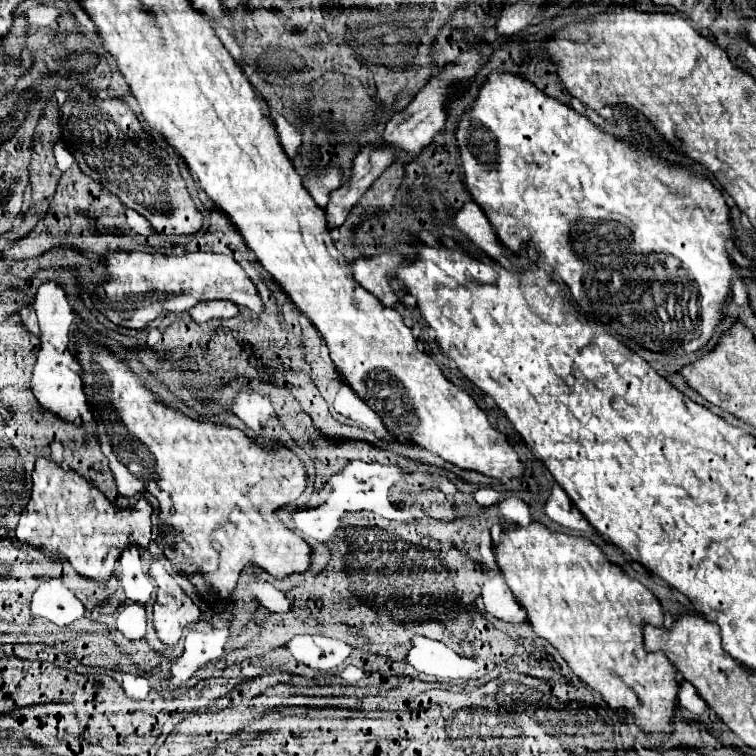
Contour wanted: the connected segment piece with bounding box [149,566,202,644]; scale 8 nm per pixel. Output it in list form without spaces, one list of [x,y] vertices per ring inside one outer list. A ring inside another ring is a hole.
[[[151,566],[149,574],[158,584],[154,602],[154,628],[162,642],[174,644],[182,632],[200,620],[200,606],[176,584],[174,576],[161,566]]]

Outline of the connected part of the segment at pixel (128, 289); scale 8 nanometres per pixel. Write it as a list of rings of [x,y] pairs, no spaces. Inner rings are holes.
[[[108,252],[104,258],[112,264],[112,270],[108,282],[100,288],[94,306],[100,312],[110,310],[108,318],[124,328],[142,330],[160,312],[188,310],[204,300],[232,300],[256,314],[266,310],[256,284],[246,276],[244,268],[226,254],[194,252],[184,256],[164,256],[144,252]]]

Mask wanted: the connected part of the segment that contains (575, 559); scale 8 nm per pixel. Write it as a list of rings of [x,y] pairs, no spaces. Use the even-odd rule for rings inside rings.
[[[532,520],[528,526],[514,526],[514,530],[504,530],[502,536],[500,536],[500,542],[494,544],[494,558],[496,558],[496,564],[500,568],[500,574],[504,576],[508,588],[512,590],[512,594],[516,596],[516,600],[524,606],[526,614],[528,614],[528,622],[532,626],[532,630],[546,638],[560,654],[562,658],[568,662],[568,666],[572,668],[572,672],[584,680],[588,686],[592,686],[594,690],[598,690],[602,694],[602,698],[606,700],[608,706],[612,708],[622,708],[622,710],[630,710],[638,722],[638,726],[644,730],[644,732],[650,732],[652,734],[652,746],[658,746],[662,744],[664,736],[672,730],[670,728],[670,718],[672,718],[672,712],[674,712],[674,706],[676,706],[676,694],[678,694],[678,674],[674,672],[674,666],[670,664],[670,660],[666,658],[664,652],[646,652],[644,650],[644,640],[642,640],[642,624],[662,624],[664,622],[664,612],[662,612],[662,606],[658,602],[658,598],[638,580],[634,580],[622,566],[610,562],[606,558],[606,554],[594,544],[590,542],[588,538],[582,538],[582,536],[568,536],[564,532],[552,532],[550,528],[546,528],[542,522],[536,522]]]

